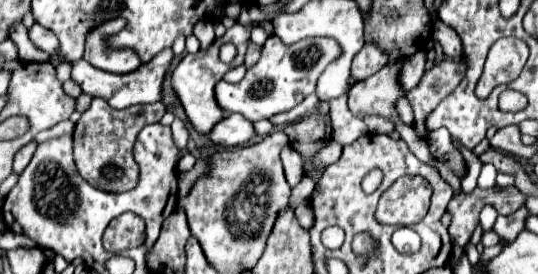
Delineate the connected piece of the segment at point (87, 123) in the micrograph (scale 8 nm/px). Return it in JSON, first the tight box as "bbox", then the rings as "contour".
{"bbox":[74,97,166,193],"contour":[[[96,97],[90,109],[82,113],[74,129],[74,161],[80,175],[96,189],[102,189],[108,193],[122,193],[122,191],[134,189],[140,173],[132,157],[136,135],[140,133],[142,127],[150,123],[158,123],[164,113],[166,113],[166,107],[160,101],[150,105],[132,105],[128,109],[116,111],[116,109],[110,109],[110,105],[104,99]]]}

